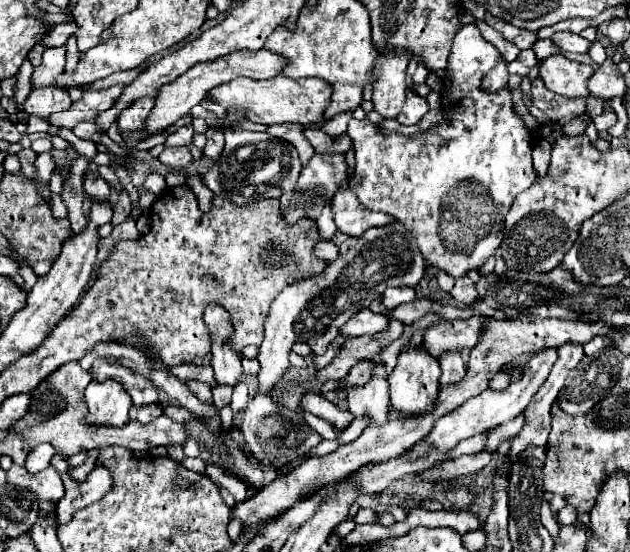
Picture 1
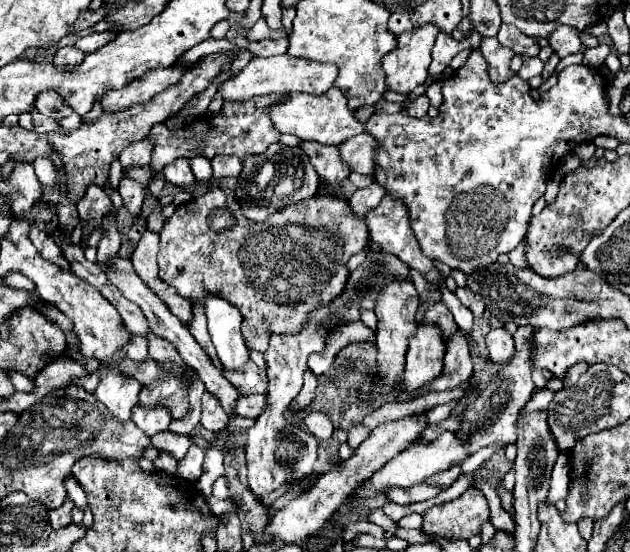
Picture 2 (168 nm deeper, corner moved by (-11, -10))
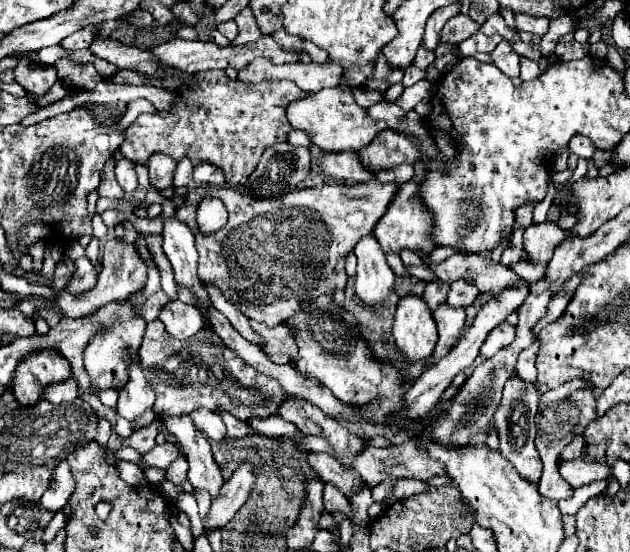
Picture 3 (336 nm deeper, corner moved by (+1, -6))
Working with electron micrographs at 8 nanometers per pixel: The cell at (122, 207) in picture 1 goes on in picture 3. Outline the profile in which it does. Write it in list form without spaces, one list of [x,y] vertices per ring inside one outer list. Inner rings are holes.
[[[112,157],[104,165],[104,175],[102,175],[102,181],[100,181],[100,187],[98,187],[98,195],[100,197],[112,197],[112,199],[122,199],[124,197],[122,187],[116,183],[114,167],[116,167],[116,159]]]

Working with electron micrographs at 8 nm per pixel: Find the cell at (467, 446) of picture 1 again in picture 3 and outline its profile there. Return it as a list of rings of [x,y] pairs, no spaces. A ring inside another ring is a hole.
[[[390,480],[390,481],[381,483],[380,485],[372,489],[372,495],[374,500],[378,503],[381,503],[385,497],[389,496],[392,492],[395,481],[396,480]]]

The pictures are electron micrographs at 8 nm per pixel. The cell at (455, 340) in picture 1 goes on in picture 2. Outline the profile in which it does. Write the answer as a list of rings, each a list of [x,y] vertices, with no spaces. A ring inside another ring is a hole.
[[[502,327],[502,329],[492,329],[486,335],[486,349],[490,353],[490,359],[494,363],[504,363],[512,357],[512,351],[516,351],[514,347],[514,339],[512,335]]]

